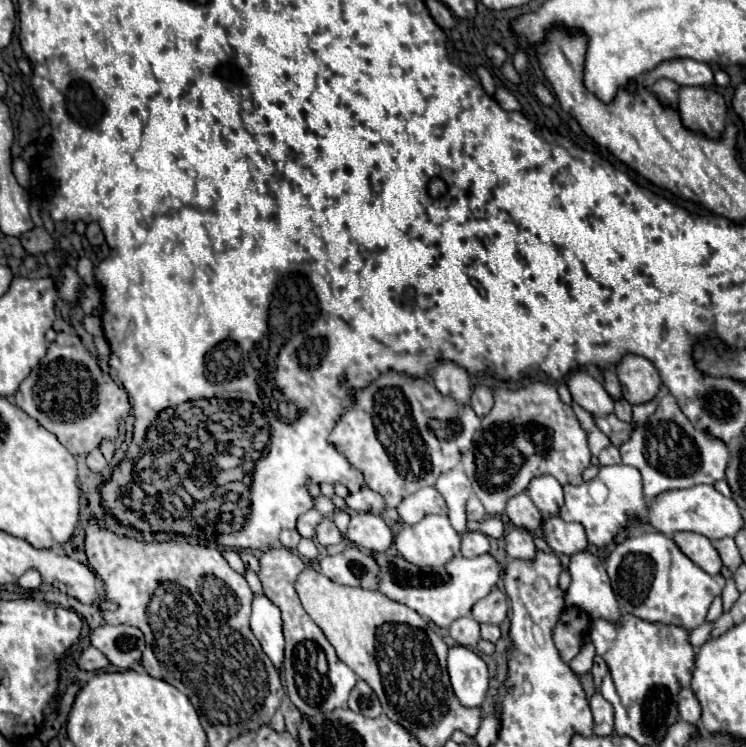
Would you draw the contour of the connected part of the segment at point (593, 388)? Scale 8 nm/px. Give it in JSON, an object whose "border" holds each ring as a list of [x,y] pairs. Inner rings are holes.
{"border":[[[576,370],[568,378],[568,390],[576,404],[588,410],[592,416],[608,416],[614,412],[614,400],[588,372]]]}

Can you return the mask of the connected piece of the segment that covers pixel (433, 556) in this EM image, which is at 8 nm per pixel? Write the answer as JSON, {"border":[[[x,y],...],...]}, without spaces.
{"border":[[[430,514],[414,526],[402,526],[394,544],[398,554],[420,568],[448,564],[460,554],[460,534],[450,526],[448,516]]]}

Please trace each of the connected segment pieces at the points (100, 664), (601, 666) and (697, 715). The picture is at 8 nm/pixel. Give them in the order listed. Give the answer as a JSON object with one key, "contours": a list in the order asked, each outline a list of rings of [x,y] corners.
{"contours":[[[[88,646],[88,648],[82,652],[82,656],[80,656],[78,664],[80,664],[80,668],[82,668],[82,670],[98,672],[98,670],[104,670],[104,668],[110,664],[110,660],[108,660],[100,650],[96,650],[96,648]]],[[[594,656],[594,664],[592,664],[592,678],[594,678],[594,686],[600,686],[602,684],[602,678],[604,674],[608,672],[604,660],[600,656]]],[[[684,688],[680,692],[680,704],[678,704],[678,710],[680,710],[680,716],[690,722],[690,724],[700,724],[700,718],[702,718],[702,708],[700,708],[700,702],[696,700],[694,692],[690,688]]]]}

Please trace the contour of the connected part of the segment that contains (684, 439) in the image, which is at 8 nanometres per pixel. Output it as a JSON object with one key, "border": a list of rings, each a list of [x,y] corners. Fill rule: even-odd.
{"border":[[[664,394],[656,412],[648,422],[636,428],[628,442],[620,446],[622,462],[634,466],[642,474],[644,498],[650,502],[660,492],[690,488],[696,484],[716,484],[724,478],[728,466],[728,448],[722,440],[714,440],[704,432],[694,430],[690,420],[678,408],[678,402],[672,394]]]}

